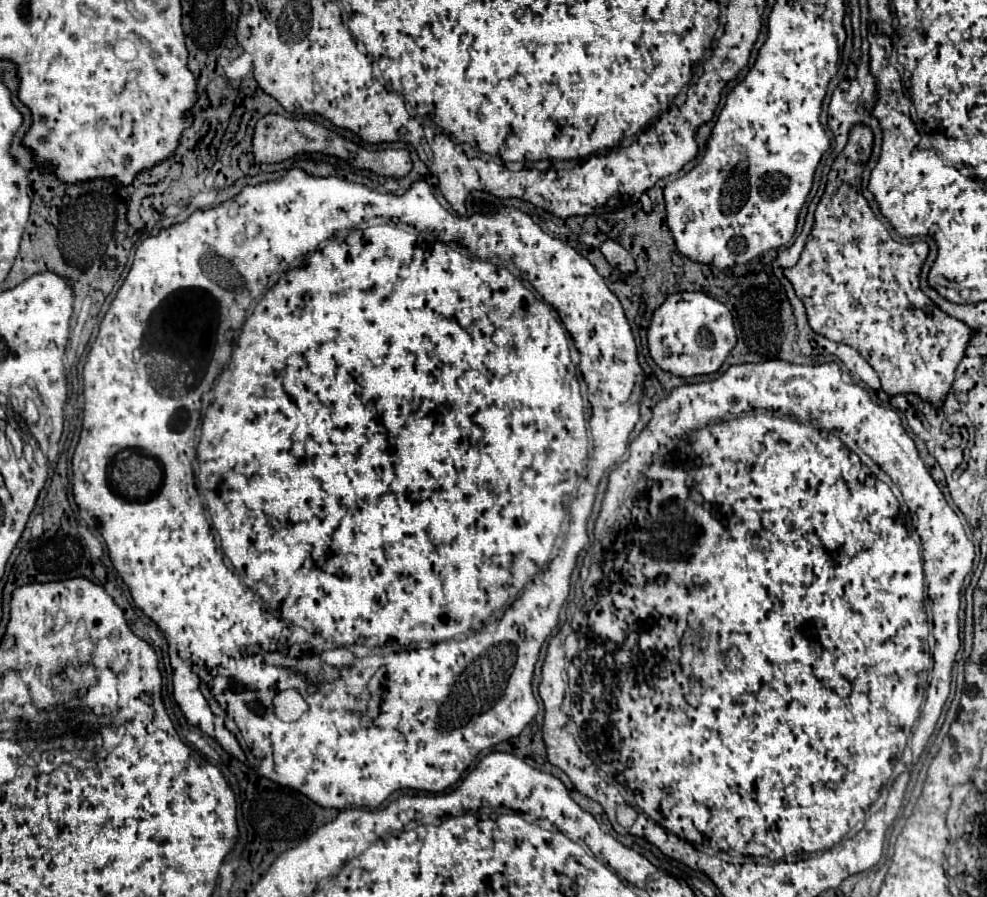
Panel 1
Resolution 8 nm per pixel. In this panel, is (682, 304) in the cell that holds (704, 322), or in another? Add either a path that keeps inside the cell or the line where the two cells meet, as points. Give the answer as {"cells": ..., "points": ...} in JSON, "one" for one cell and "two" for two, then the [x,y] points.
{"cells":"one","points":[[693,314]]}

